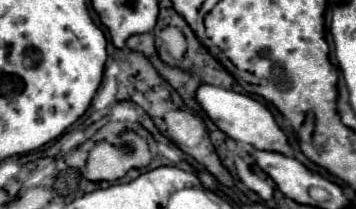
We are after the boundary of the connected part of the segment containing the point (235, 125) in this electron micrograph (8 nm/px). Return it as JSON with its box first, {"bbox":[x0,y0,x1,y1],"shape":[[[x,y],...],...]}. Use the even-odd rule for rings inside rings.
{"bbox":[196,84,290,154],"shape":[[[202,84],[196,90],[196,102],[204,108],[204,112],[210,116],[210,120],[226,136],[230,136],[234,140],[240,140],[240,142],[246,142],[246,144],[250,144],[258,150],[276,150],[276,152],[282,152],[282,154],[290,152],[286,134],[276,124],[270,110],[264,104],[260,104],[258,100],[254,100],[250,96],[244,96],[244,94],[238,94],[234,90],[224,90],[224,88],[218,88],[218,86],[212,86],[212,84]]]}

